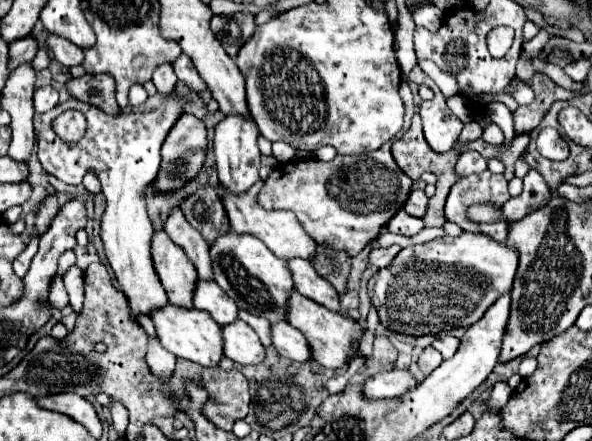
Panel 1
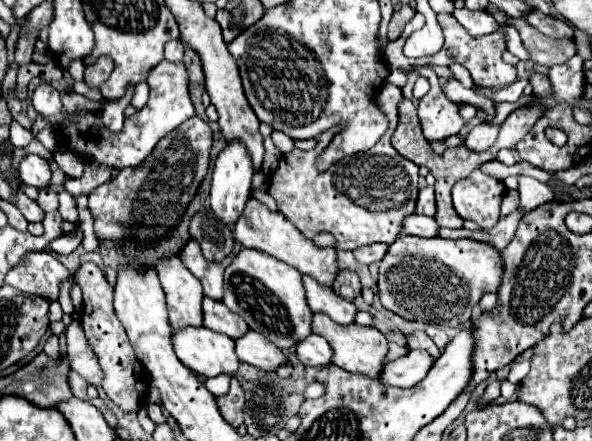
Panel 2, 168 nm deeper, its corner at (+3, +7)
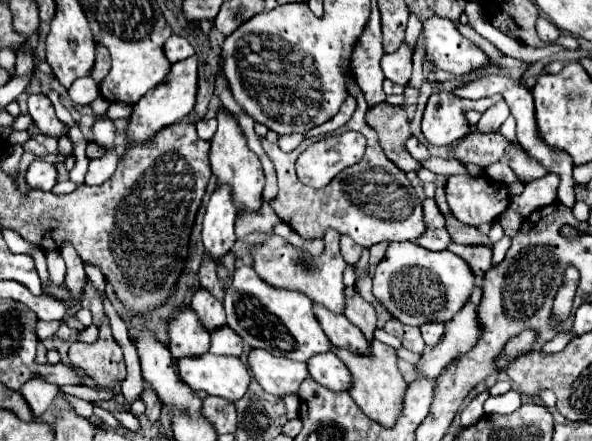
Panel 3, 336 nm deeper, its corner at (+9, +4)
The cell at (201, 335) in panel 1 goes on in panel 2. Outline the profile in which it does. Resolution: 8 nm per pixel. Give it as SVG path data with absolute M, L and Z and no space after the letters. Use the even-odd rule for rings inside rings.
M187 326L171 334L177 358L191 370L211 378L221 372L237 372L239 358L233 350L233 340L205 326Z

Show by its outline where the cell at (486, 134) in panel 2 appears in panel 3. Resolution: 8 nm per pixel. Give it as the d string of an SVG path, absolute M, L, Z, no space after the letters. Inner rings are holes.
M499 101L499 103L495 103L493 107L489 107L489 109L483 113L481 121L477 123L477 129L483 131L483 133L497 131L497 129L505 123L507 117L509 117L509 107L507 107L505 101Z

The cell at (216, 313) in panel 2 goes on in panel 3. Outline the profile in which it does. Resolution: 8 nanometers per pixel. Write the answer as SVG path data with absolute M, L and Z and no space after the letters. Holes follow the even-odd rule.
M225 325L223 329L217 329L215 333L211 333L211 353L241 357L243 355L243 341L233 329L229 329Z

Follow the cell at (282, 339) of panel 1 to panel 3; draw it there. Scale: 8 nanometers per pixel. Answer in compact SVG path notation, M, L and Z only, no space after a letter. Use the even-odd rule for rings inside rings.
M331 351L323 353L319 357L311 357L311 361L307 361L307 365L309 365L311 377L319 385L327 387L333 393L343 393L343 391L349 391L353 387L353 377L351 377L349 369Z

